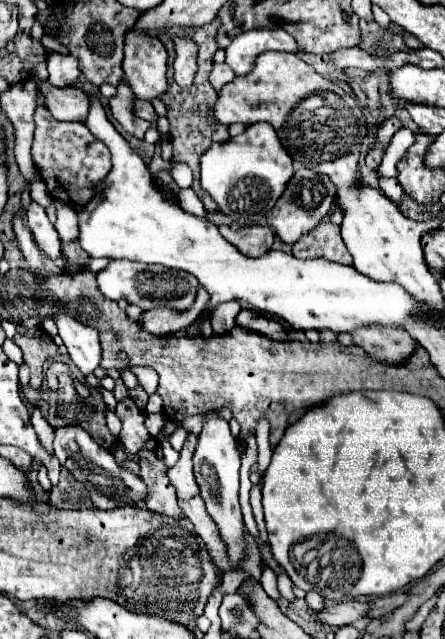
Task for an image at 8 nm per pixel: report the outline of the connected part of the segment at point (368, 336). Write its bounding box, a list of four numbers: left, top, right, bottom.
[349,325,415,365]

